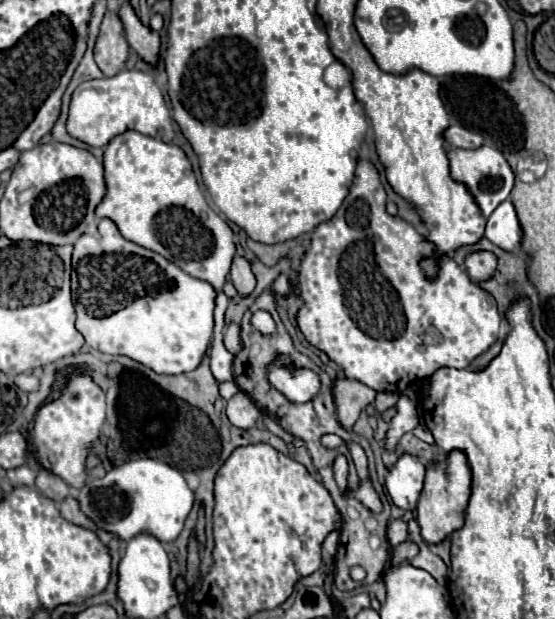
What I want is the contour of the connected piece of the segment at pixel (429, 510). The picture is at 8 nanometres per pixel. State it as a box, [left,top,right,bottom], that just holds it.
[418,449,472,543]

